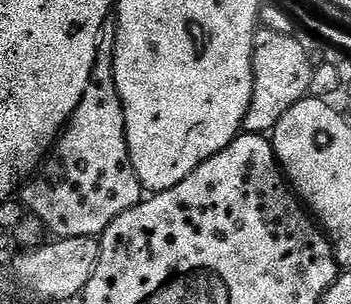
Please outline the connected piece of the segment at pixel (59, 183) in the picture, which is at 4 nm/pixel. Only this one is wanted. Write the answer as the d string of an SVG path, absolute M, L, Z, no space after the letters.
M108 20L103 24L93 72L81 104L77 104L49 157L21 190L22 205L30 213L32 210L55 233L52 235L56 239L102 236L121 212L129 212L145 197L129 160L125 112L115 87L114 51L115 24Z

